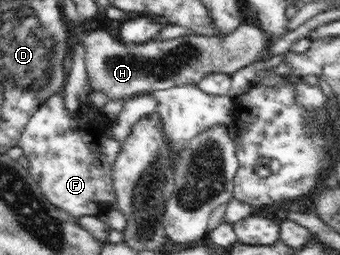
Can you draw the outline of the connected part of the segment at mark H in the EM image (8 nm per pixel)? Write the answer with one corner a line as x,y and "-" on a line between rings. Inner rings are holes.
87,22
81,24
81,26
84,34
82,42
85,47
84,61
87,71
87,82
90,90
103,92
108,100
125,101
127,98
133,98
133,96
139,96
139,94
154,94
157,90
169,90
173,86
191,84
191,82
198,83
207,74
215,72
222,72
232,77
241,68
253,64
260,56
264,46
269,43
264,32
254,22
246,22
243,25
239,25
237,30
233,30
231,34
224,36
207,36
191,33
190,35
179,36
173,39
149,41
139,43
138,45
133,42
124,44
103,29
87,30
86,24

